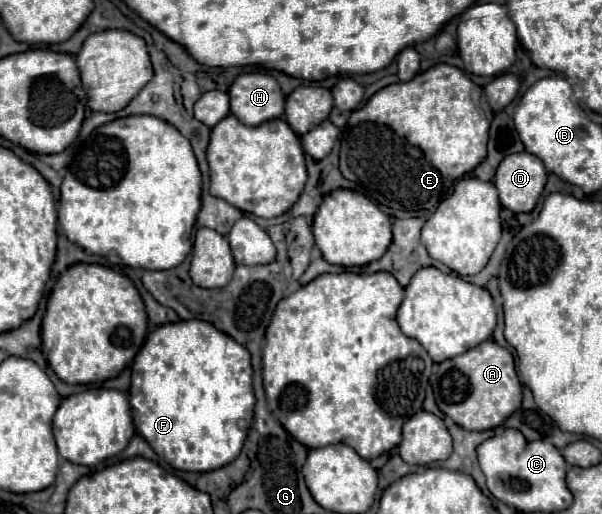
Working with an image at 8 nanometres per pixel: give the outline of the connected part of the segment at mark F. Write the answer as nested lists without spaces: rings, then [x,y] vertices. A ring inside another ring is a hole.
[[[190,319],[160,325],[148,333],[134,359],[128,397],[136,433],[142,435],[164,461],[182,471],[218,469],[236,459],[252,425],[254,391],[248,349],[208,321]]]

